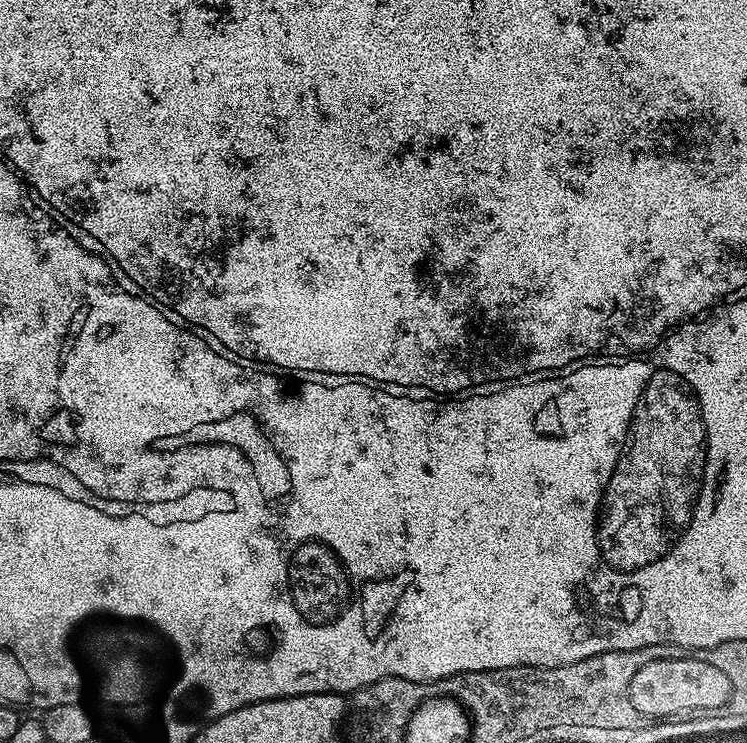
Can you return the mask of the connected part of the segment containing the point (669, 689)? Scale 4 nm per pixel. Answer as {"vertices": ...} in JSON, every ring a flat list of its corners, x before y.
{"vertices":[[667,658,666,661,649,662,630,678,630,702,640,714,652,720,665,720,685,714,714,711,726,704,731,695,726,674,709,662,698,658]]}

